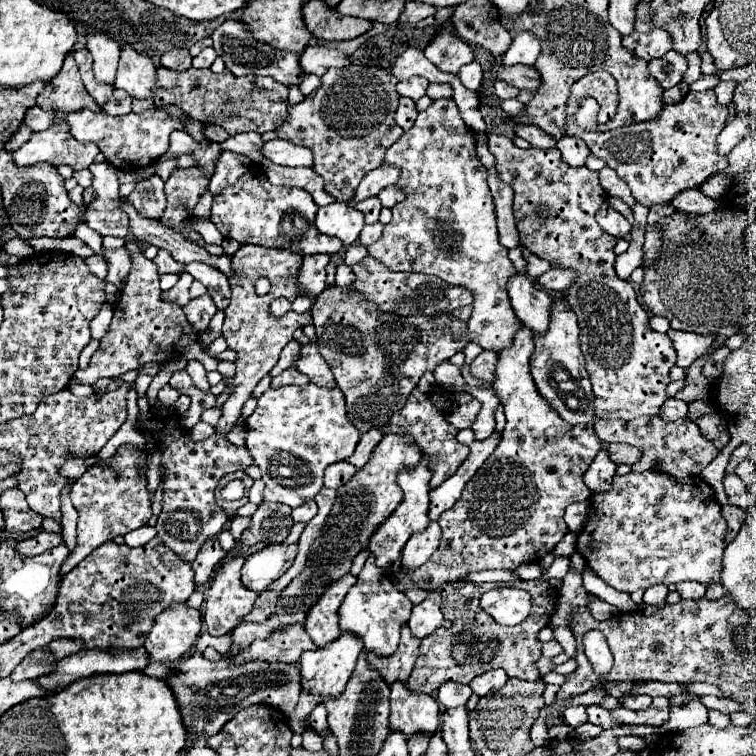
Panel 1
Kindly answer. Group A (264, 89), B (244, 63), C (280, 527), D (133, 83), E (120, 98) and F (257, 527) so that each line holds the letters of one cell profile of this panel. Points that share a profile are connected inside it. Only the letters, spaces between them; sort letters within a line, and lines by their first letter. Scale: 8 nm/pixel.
A
B
C F
D
E

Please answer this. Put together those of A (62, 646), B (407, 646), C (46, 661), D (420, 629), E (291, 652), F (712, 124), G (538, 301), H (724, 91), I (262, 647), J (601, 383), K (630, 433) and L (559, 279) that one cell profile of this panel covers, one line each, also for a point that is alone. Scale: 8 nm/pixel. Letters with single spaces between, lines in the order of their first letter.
A
B
C
D
E I
F
G
H
J
K
L

